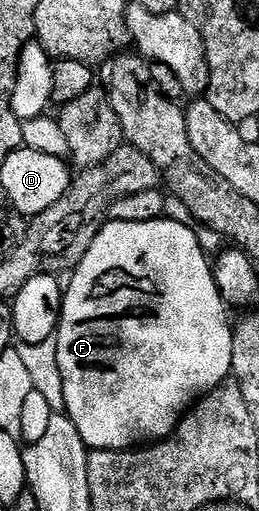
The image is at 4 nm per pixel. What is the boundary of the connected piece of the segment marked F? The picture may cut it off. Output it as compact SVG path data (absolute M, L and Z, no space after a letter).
M166 216L150 222L106 221L83 260L72 271L73 279L67 282L61 304L61 321L55 335L59 370L63 377L64 413L74 422L89 450L131 450L168 438L177 429L177 423L186 411L210 390L222 385L233 369L233 330L225 315L227 307L217 290L214 267L211 258L208 258L210 255L201 246L198 231L192 225L184 226L181 222L172 222L171 218Z

